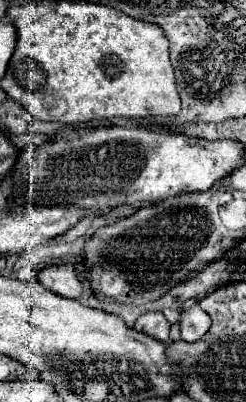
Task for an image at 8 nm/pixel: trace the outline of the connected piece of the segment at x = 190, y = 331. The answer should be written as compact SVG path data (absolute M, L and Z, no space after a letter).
M196 304L188 310L182 310L180 326L182 326L182 340L184 342L196 342L208 332L210 316Z

